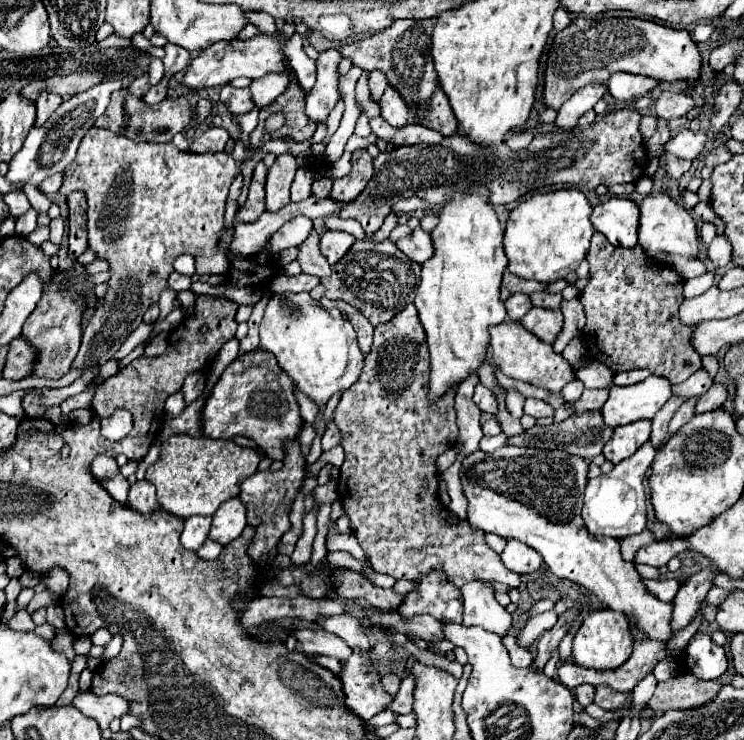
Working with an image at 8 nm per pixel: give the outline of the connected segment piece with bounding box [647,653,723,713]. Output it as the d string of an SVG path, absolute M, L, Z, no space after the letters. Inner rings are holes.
M685 653L675 657L677 673L665 681L657 683L655 695L647 701L647 707L655 713L665 713L669 709L697 709L711 703L723 683L719 681L701 681L697 679L685 663Z

